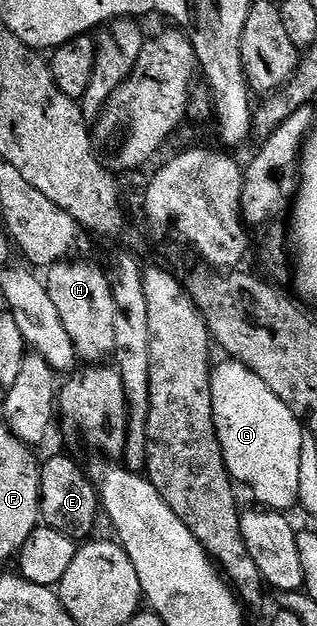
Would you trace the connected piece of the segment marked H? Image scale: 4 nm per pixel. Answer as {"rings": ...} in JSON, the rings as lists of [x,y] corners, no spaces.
{"rings":[[[66,259],[48,270],[49,277],[44,278],[47,295],[51,295],[51,303],[55,303],[59,311],[59,319],[63,319],[63,327],[67,335],[71,335],[71,343],[75,343],[78,358],[85,363],[105,363],[113,356],[115,347],[115,299],[110,278],[97,265],[88,265],[78,259]]]}

